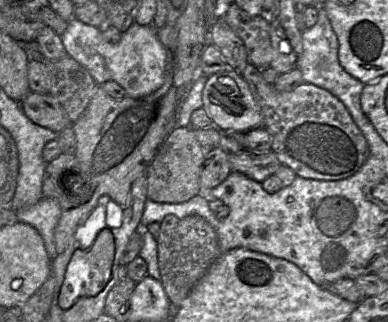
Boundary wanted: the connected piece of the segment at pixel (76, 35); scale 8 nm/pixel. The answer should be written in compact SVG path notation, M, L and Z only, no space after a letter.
M71 19L65 32L60 35L66 53L81 64L100 85L115 81L132 98L147 96L164 82L167 64L167 50L151 25L133 23L116 44L105 42L99 28Z

